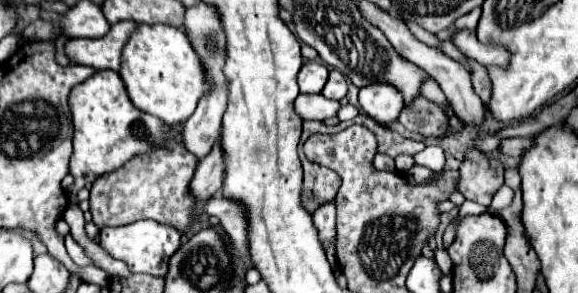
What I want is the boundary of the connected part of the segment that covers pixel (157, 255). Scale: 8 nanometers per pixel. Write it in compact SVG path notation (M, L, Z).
M139 220L117 228L101 228L99 232L99 244L109 256L127 262L131 272L145 272L153 276L167 274L167 262L173 256L173 252L179 248L179 238L181 234L175 228L163 226L153 220Z

